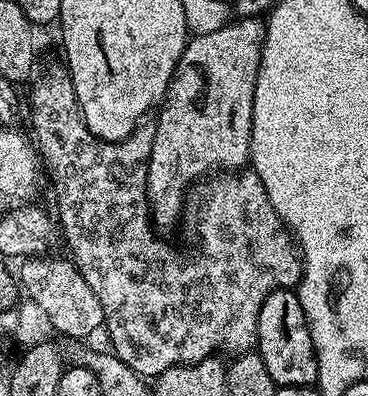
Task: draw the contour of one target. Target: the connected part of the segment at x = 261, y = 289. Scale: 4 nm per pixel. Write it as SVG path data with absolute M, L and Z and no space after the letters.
M59 69L55 71L52 75L43 75L39 80L36 78L34 82L30 84L31 87L31 131L30 134L33 136L33 141L37 146L37 150L41 156L42 162L51 170L51 179L55 182L55 195L59 198L59 215L57 211L57 223L61 228L61 239L67 247L71 250L70 258L75 264L75 268L81 273L81 277L85 277L85 281L89 285L89 289L93 289L93 293L97 293L97 301L101 301L101 309L103 310L103 327L107 335L111 338L110 350L115 354L118 359L125 361L125 365L129 365L129 369L133 369L141 377L157 377L161 373L165 373L165 369L173 369L174 367L180 367L181 365L189 365L190 363L200 363L203 359L212 358L216 353L223 353L219 351L228 351L228 356L234 357L236 355L241 355L250 352L252 348L256 346L259 342L257 337L257 321L259 320L259 314L261 313L261 305L265 305L265 297L269 297L271 291L282 291L284 289L291 289L298 284L299 278L303 275L303 265L301 262L301 256L293 246L293 235L292 232L287 230L287 224L284 223L283 218L277 213L277 209L273 209L273 201L269 201L269 193L265 193L265 185L261 185L261 177L257 177L257 173L254 169L243 169L238 173L223 173L218 177L212 178L210 181L212 183L204 182L202 186L198 188L199 200L195 203L195 252L192 253L188 259L182 259L173 248L167 243L162 243L155 234L157 234L156 228L153 226L151 221L151 213L149 210L149 204L147 201L147 162L149 161L149 153L153 149L153 133L155 132L154 126L151 125L140 125L135 128L135 132L129 136L128 139L122 139L120 143L106 143L103 139L98 139L93 133L89 133L89 129L85 125L83 120L83 114L79 108L79 102L75 96L75 90L71 84L71 77L67 74L66 70Z

